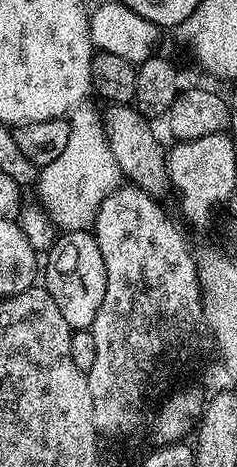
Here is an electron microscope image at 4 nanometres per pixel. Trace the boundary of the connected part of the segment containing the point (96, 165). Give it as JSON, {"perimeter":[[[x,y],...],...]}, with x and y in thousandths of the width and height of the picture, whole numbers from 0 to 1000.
{"perimeter":[[[371,221],[342,223],[295,244],[295,298],[262,321],[262,332],[245,332],[228,349],[181,355],[160,370],[169,422],[245,488],[219,484],[215,469],[152,439],[127,441],[122,448],[118,441],[89,445],[76,480],[152,535],[198,537],[236,514],[245,493],[278,499],[308,499],[333,490],[384,493],[422,439],[447,418],[494,403],[511,383],[506,360],[439,287],[426,244],[401,242]]]}

